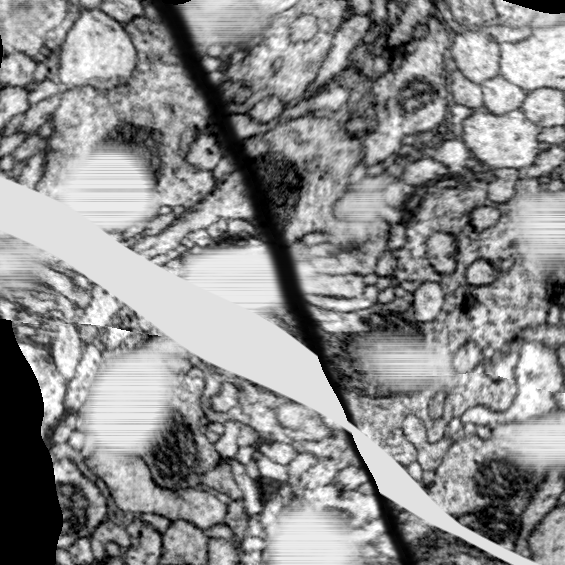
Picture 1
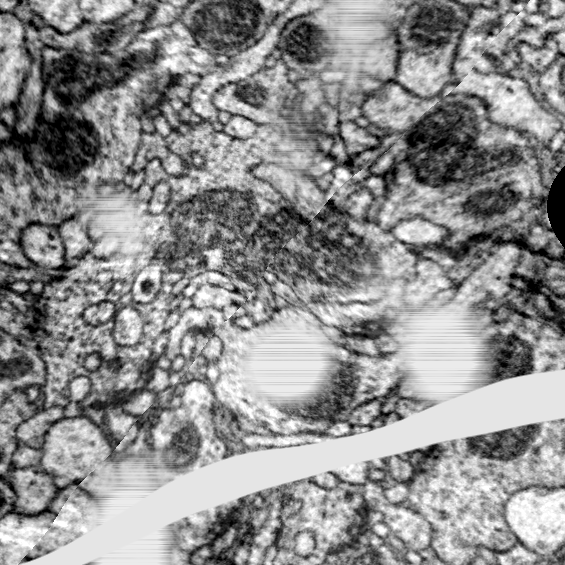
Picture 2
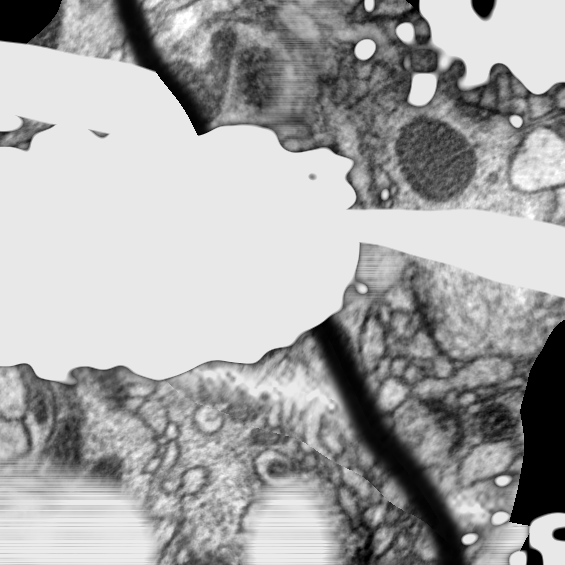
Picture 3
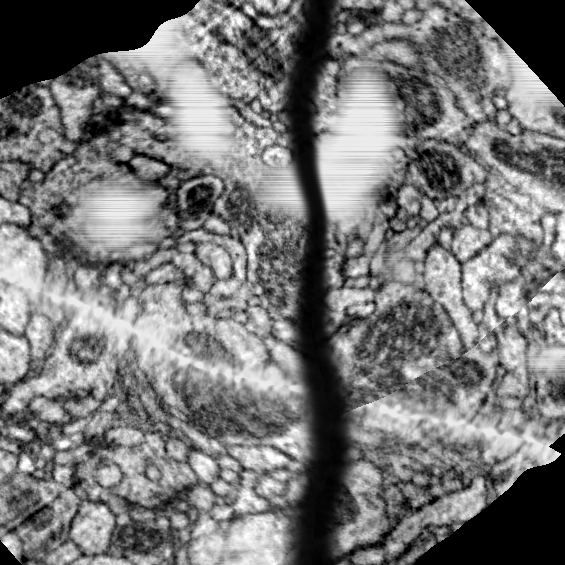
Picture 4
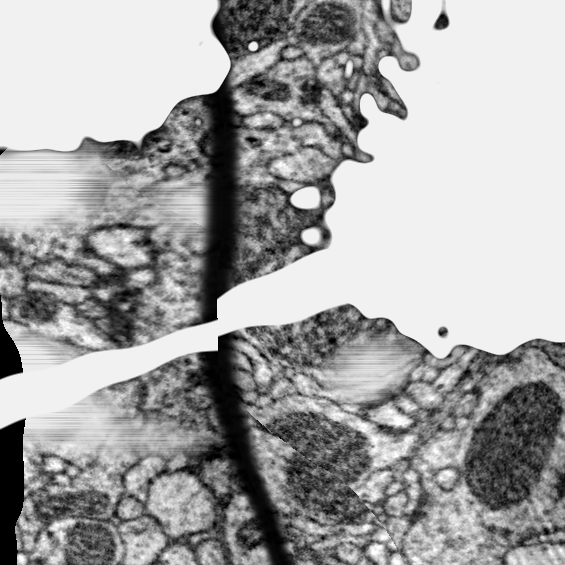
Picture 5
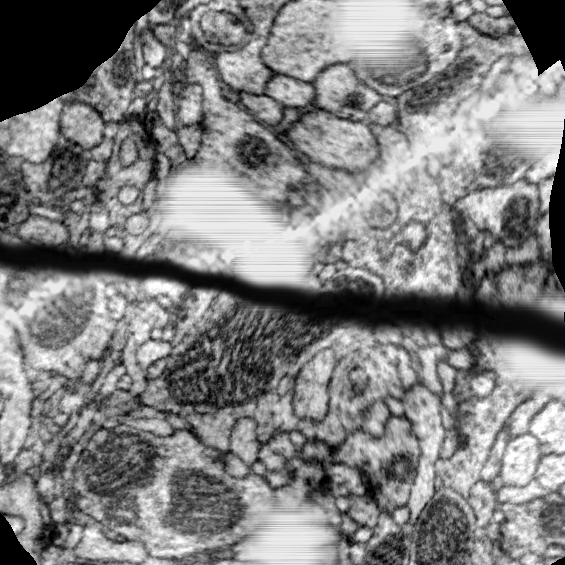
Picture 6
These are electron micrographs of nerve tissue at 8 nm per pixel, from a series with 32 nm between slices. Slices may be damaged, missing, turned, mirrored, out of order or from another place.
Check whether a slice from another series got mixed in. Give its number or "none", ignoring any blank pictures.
none

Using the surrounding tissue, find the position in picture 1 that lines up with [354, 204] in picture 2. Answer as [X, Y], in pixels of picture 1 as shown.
[229, 395]

